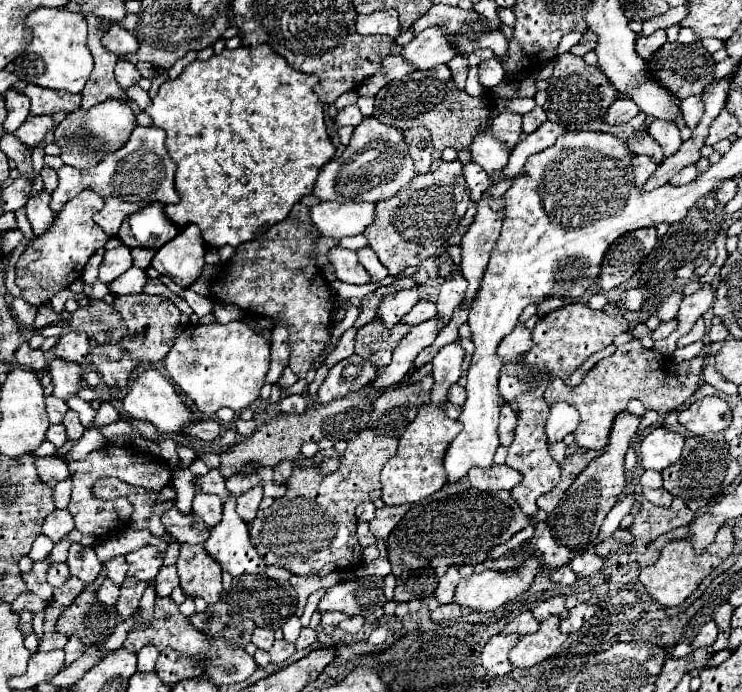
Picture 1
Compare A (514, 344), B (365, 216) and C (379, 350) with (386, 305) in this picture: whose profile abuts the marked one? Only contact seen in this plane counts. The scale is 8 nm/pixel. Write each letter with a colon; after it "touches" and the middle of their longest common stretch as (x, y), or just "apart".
A: apart
B: apart
C: touches (386, 326)

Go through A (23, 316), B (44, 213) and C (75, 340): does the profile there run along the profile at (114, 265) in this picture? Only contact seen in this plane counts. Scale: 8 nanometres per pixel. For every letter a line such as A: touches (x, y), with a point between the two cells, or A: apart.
A: apart
B: apart
C: apart

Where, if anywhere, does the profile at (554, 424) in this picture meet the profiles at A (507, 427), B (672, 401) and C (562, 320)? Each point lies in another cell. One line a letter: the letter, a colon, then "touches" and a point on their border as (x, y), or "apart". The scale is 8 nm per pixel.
A: apart
B: touches (572, 407)
C: touches (545, 427)

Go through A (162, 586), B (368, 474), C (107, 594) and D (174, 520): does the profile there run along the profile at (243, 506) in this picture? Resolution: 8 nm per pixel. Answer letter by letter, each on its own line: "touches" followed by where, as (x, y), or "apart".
A: apart
B: touches (255, 517)
C: apart
D: apart

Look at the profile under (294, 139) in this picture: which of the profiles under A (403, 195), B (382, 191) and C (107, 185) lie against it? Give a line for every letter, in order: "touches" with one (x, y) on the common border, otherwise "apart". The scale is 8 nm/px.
A: apart
B: touches (318, 172)
C: touches (172, 161)

